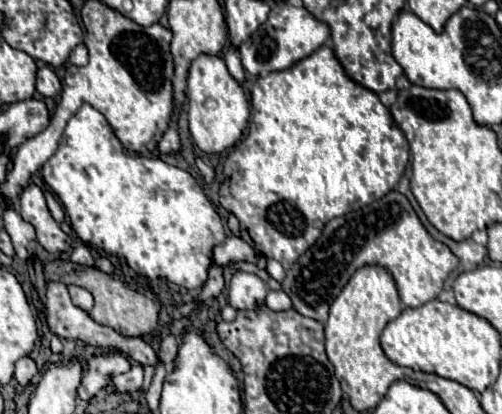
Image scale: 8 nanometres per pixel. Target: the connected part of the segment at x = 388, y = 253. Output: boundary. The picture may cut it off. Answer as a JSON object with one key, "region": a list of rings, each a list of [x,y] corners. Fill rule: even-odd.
{"region":[[[393,189],[371,205],[331,219],[317,243],[287,271],[287,277],[281,285],[291,297],[295,311],[325,323],[329,305],[341,293],[349,277],[359,267],[371,263],[383,265],[391,271],[399,289],[399,297],[407,307],[421,307],[423,303],[439,297],[447,275],[459,265],[459,259],[447,245],[429,235],[407,197]],[[339,255],[345,259],[337,261]]]}

